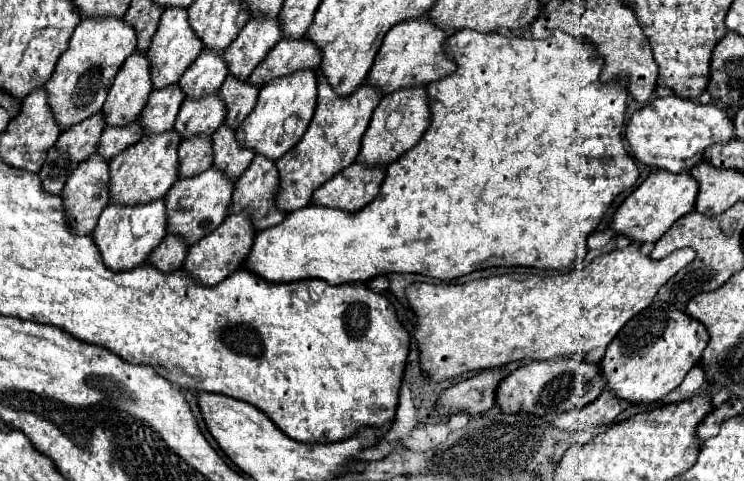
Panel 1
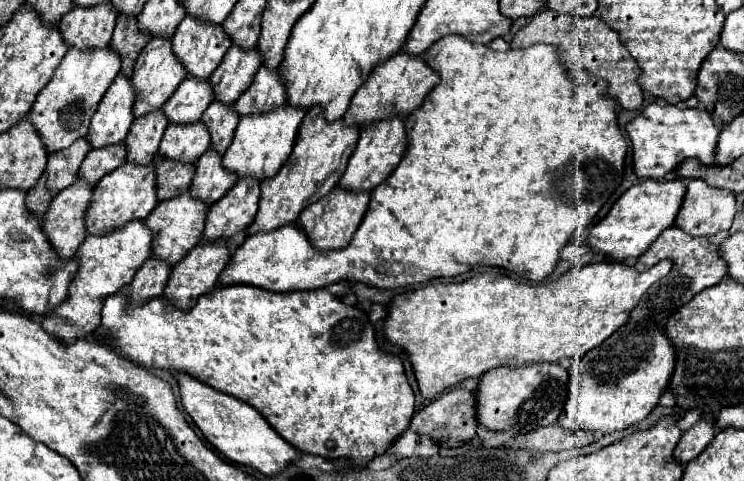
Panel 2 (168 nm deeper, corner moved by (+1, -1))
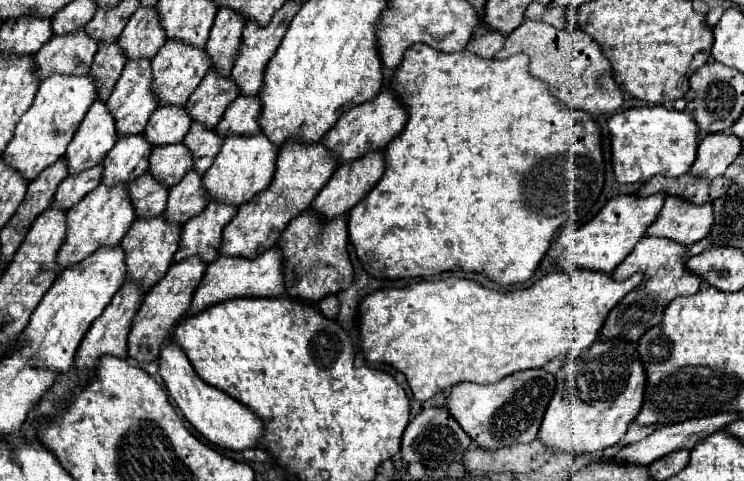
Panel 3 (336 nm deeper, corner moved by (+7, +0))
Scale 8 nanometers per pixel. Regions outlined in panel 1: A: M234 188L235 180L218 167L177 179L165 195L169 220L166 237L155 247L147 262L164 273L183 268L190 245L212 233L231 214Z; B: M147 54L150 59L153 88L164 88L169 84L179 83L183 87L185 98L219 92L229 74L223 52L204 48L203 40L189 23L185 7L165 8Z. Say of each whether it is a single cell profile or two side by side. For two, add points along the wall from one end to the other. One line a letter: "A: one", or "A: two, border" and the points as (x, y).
A: two, border (167, 234), (170, 232), (179, 234), (189, 245)
B: two, border (205, 48), (185, 69), (178, 82)

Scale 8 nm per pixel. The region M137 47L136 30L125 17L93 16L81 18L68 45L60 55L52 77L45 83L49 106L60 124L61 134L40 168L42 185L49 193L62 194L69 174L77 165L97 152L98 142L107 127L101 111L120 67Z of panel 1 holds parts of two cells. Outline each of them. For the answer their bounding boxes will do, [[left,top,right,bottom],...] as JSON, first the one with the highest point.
[[45,16,136,130],[40,110,107,195]]

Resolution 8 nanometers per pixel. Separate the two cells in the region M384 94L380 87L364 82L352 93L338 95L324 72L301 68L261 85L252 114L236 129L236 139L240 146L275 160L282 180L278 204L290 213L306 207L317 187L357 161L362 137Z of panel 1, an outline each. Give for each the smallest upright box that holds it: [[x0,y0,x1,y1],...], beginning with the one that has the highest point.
[[236,68,317,160],[275,70,385,213]]

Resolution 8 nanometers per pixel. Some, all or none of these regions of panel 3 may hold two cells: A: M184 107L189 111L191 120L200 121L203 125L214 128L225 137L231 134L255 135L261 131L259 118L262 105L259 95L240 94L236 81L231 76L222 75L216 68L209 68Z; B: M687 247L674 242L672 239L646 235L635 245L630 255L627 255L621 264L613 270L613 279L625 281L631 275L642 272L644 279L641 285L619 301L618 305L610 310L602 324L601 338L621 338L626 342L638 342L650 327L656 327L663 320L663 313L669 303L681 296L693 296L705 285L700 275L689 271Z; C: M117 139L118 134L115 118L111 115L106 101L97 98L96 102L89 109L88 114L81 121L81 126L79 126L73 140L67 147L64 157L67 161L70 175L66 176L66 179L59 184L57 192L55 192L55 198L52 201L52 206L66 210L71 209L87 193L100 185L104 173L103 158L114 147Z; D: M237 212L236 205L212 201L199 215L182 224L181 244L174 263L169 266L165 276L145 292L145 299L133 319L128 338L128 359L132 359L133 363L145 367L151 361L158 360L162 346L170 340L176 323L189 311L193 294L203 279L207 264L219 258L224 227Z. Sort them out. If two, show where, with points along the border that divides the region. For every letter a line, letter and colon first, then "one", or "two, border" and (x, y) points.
A: two, border (240, 94), (226, 107), (221, 118), (213, 127)
B: one
C: two, border (101, 162), (85, 169), (70, 174)
D: two, border (174, 262), (196, 254), (206, 264)

